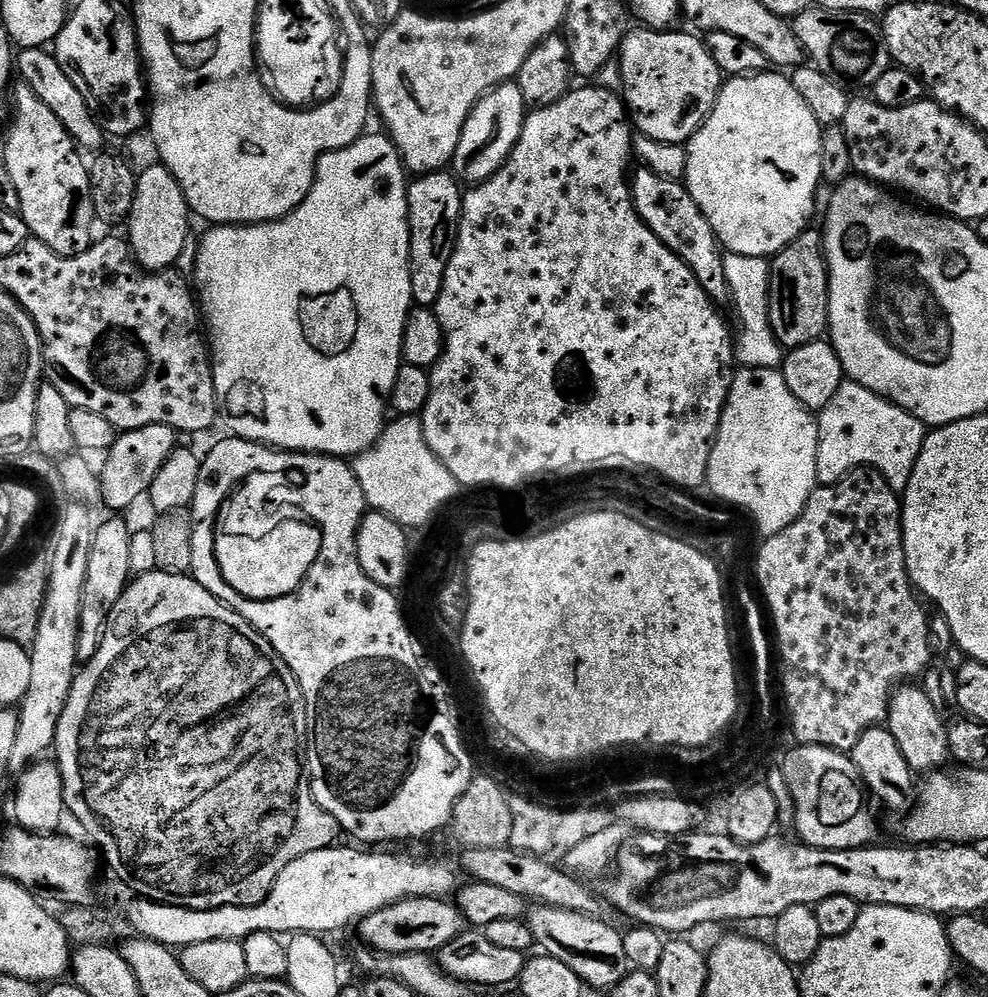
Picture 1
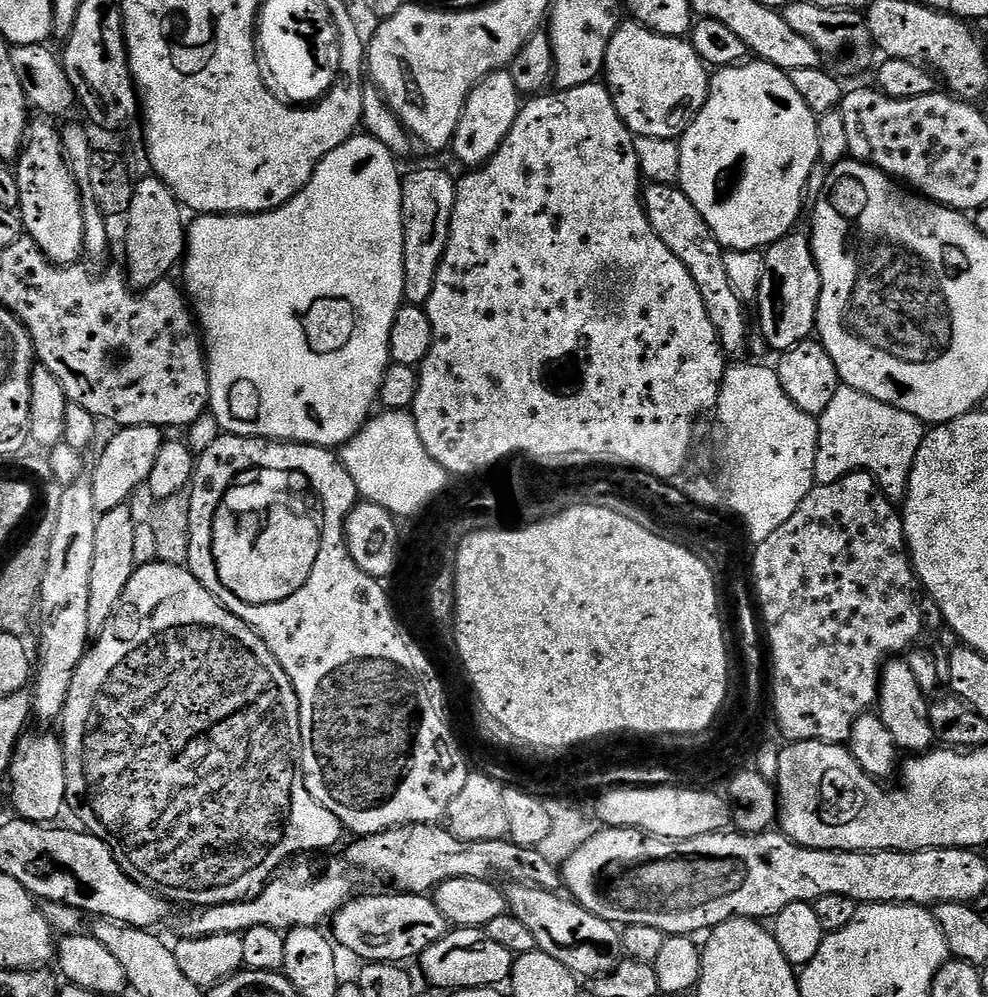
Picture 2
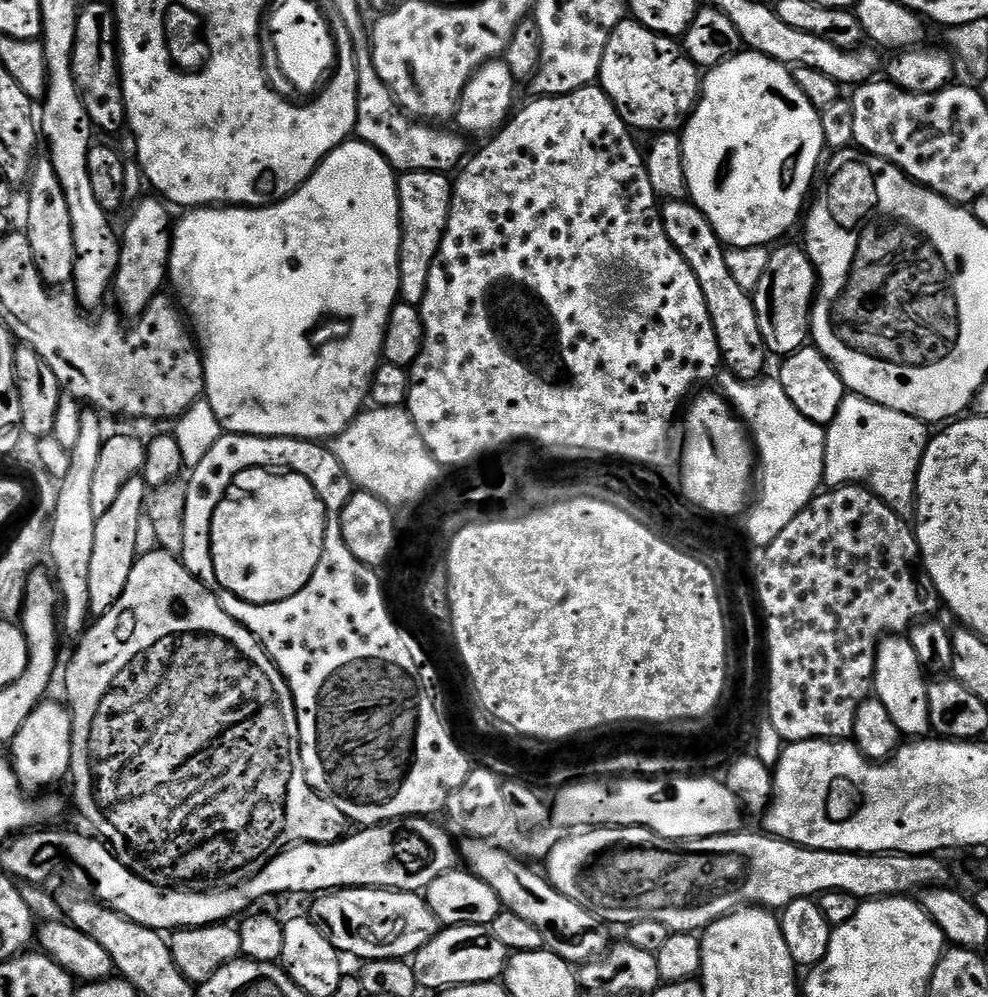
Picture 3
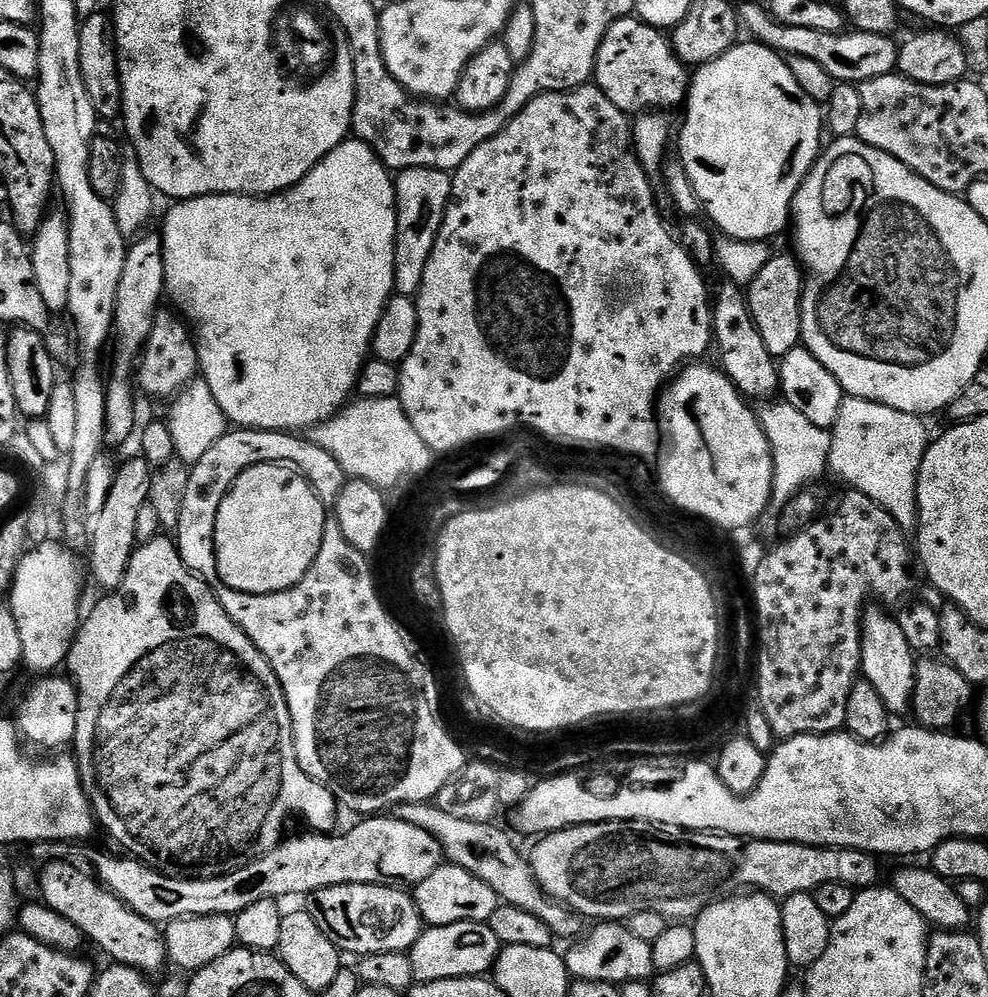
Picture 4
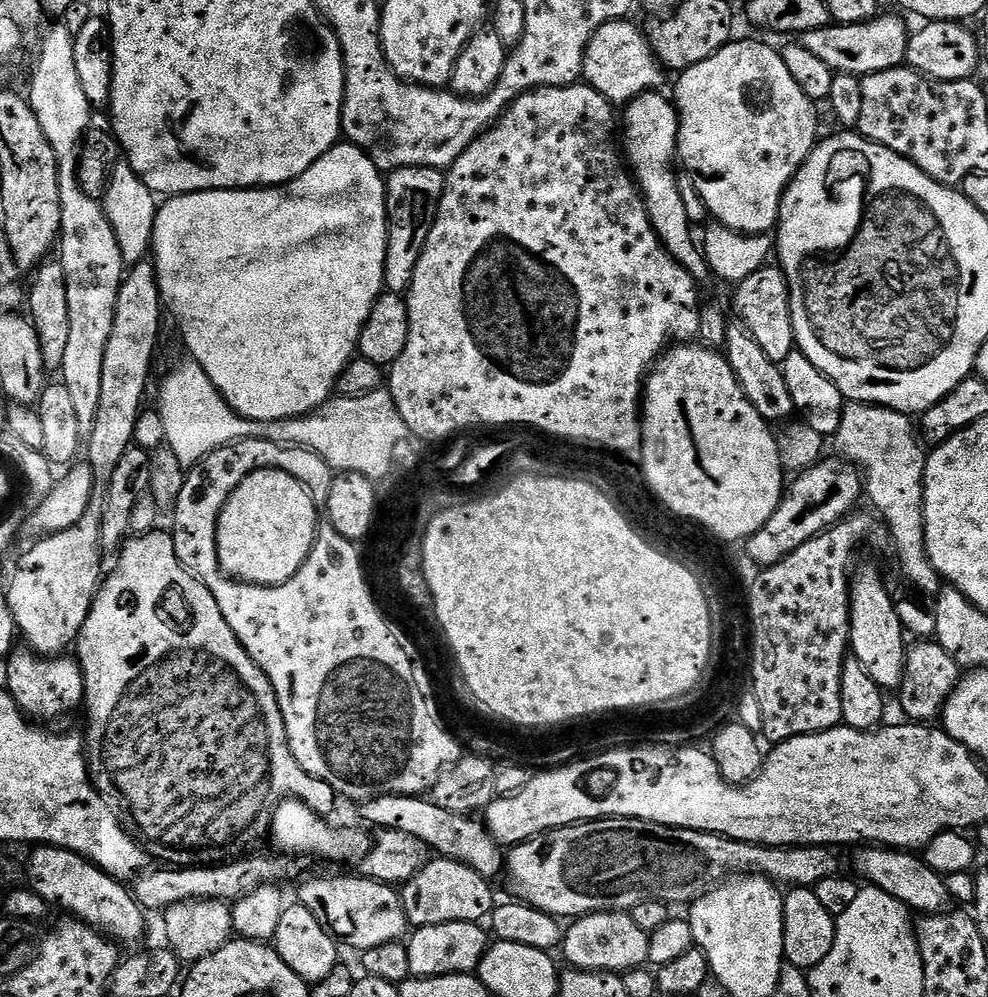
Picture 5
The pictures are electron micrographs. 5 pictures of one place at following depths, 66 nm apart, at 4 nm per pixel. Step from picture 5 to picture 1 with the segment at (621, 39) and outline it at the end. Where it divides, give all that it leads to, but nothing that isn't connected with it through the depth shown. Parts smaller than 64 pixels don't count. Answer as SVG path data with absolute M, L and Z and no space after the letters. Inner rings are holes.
M637 29L624 37L618 53L622 99L631 123L636 132L663 144L687 145L716 105L722 83L718 62L710 58L707 43L691 31Z

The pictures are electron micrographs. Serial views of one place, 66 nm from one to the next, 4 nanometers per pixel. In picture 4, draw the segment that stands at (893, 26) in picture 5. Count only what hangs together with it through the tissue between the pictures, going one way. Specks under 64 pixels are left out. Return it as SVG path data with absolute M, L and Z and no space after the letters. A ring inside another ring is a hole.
M741 3L738 8L738 15L743 31L747 35L749 32L752 35L749 37L755 43L774 48L785 57L810 58L811 61L818 62L818 66L822 66L822 70L826 70L826 74L830 74L832 79L837 82L859 86L865 80L891 76L897 71L898 44L892 36L855 30L823 32L809 28L787 28L772 19L771 13L763 3L744 5Z

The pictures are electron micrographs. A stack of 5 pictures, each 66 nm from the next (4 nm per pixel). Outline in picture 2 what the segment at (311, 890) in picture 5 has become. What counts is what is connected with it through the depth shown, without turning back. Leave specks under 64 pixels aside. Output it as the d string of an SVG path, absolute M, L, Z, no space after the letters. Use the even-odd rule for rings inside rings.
M424 894L395 895L357 895L343 904L330 921L335 943L341 949L344 947L346 951L361 956L359 959L364 962L408 962L404 960L415 961L426 950L426 946L434 946L434 942L448 933L449 922L442 910L438 910L435 899Z

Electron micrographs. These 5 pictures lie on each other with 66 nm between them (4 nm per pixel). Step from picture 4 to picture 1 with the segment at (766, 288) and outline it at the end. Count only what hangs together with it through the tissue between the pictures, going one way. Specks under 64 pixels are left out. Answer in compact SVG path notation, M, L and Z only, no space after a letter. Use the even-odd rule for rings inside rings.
M805 230L794 242L771 257L770 326L781 348L791 350L821 339L828 331L828 262L824 259L824 237L819 231Z

